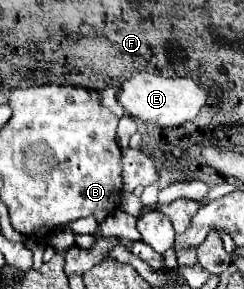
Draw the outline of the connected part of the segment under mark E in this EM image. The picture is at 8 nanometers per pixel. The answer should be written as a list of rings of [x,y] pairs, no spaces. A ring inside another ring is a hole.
[[[135,72],[129,80],[123,80],[117,90],[117,102],[125,108],[125,112],[143,122],[151,122],[157,126],[181,126],[191,122],[199,110],[205,106],[209,98],[209,90],[189,78],[163,78],[151,72]]]

